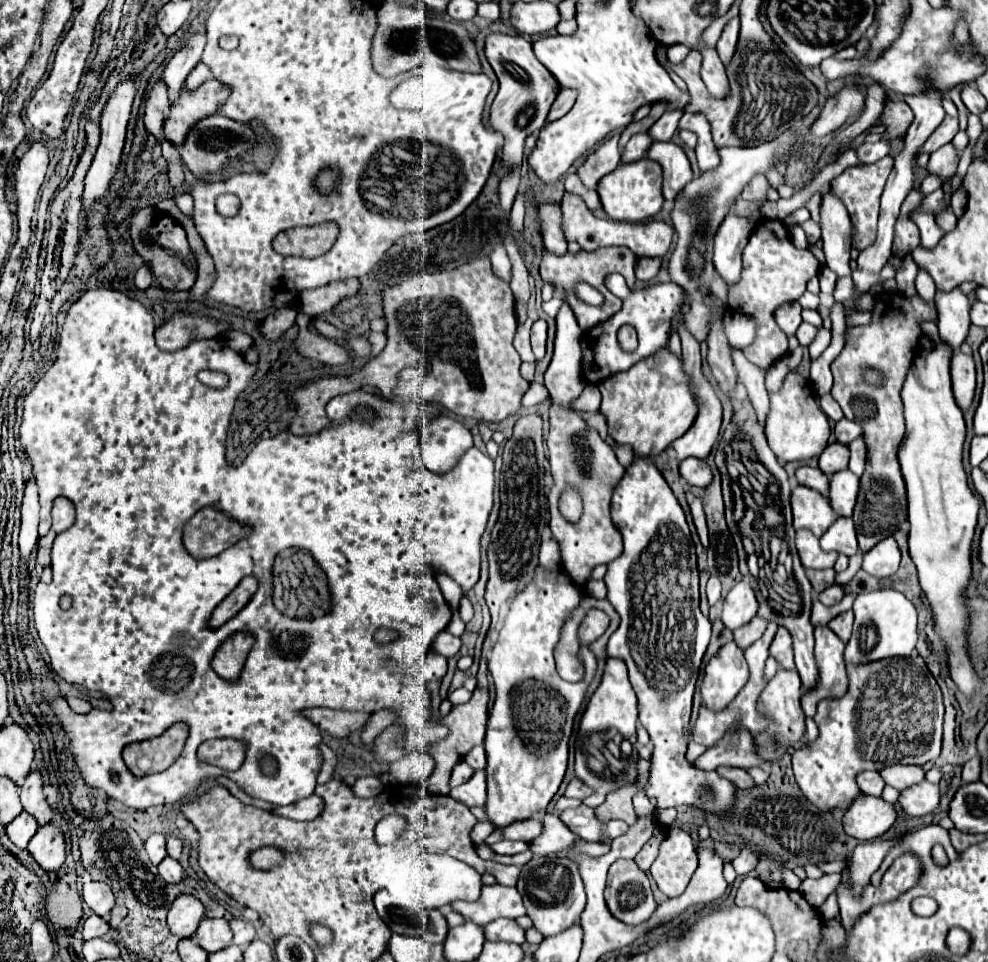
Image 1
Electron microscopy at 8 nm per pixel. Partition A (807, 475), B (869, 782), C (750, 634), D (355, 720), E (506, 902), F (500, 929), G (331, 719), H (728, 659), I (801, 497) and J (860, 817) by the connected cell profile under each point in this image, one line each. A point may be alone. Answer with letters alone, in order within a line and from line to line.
A
B
C
D G
E
F
H
I
J

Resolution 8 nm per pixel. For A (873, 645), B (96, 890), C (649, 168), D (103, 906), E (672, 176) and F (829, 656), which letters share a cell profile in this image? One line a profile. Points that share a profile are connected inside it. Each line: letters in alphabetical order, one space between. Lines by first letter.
A
B D
C
E
F

